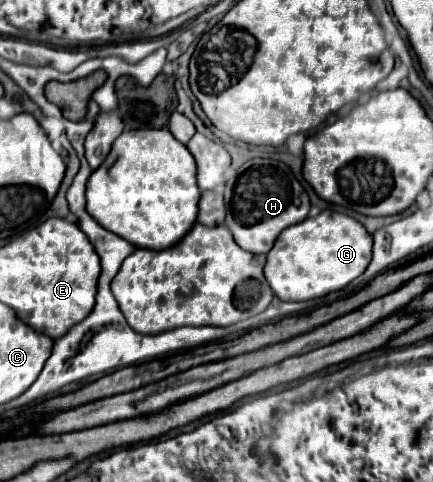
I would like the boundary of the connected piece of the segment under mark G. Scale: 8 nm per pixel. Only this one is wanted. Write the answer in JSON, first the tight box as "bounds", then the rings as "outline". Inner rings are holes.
{"bounds":[263,210,371,302],"outline":[[[323,210],[319,216],[307,218],[277,236],[267,254],[263,274],[273,294],[285,302],[321,298],[345,288],[351,280],[363,274],[371,262],[371,246],[371,234],[361,222],[337,210]]]}

